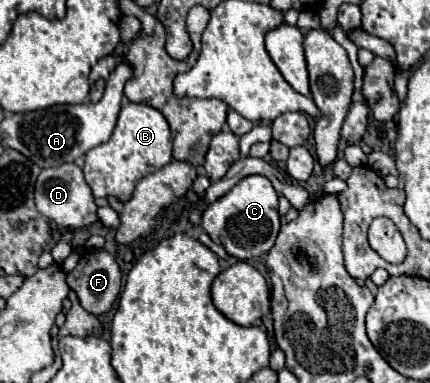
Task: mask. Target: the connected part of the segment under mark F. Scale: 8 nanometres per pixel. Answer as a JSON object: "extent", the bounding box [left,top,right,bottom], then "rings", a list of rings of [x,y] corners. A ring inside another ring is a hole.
{"extent":[67,250,121,316],"rings":[[[107,250],[83,252],[77,266],[67,274],[67,284],[75,290],[79,304],[99,316],[111,310],[121,290],[121,268]]]}

